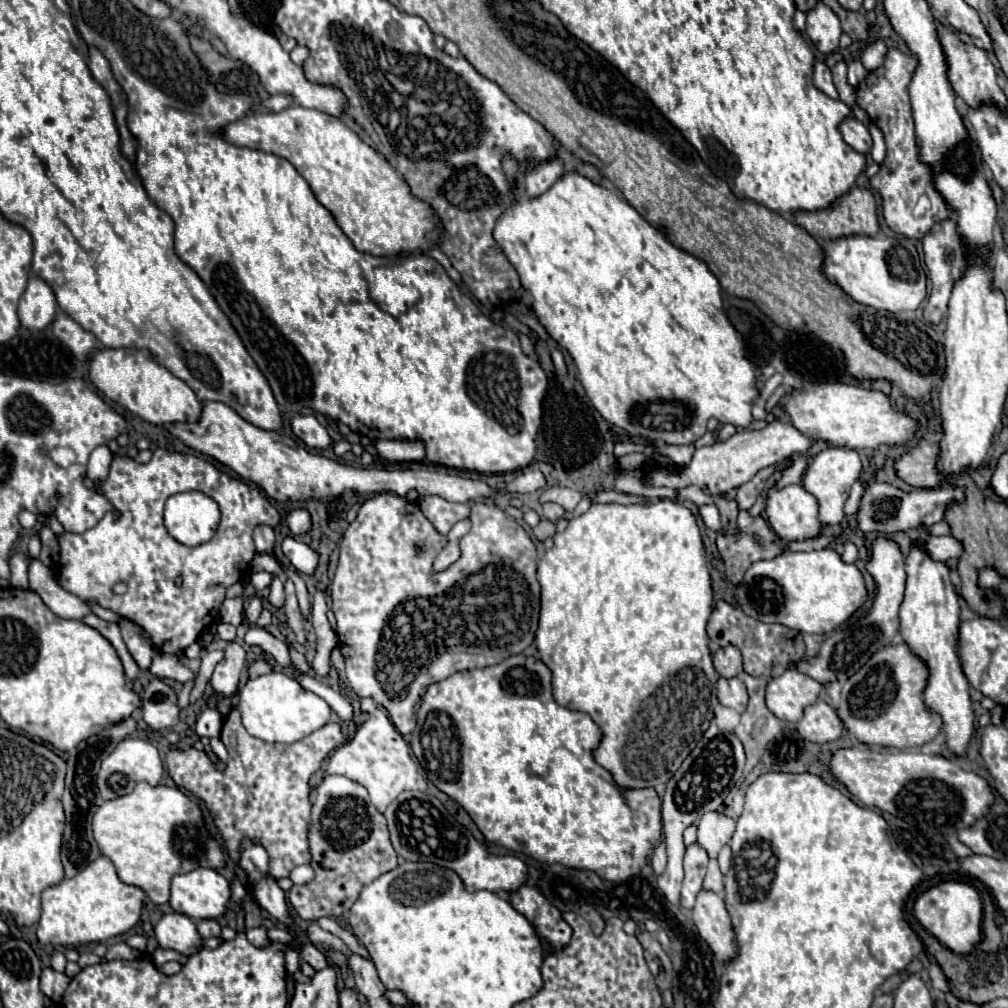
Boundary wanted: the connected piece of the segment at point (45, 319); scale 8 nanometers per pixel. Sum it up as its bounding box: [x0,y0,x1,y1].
[19,276,57,330]

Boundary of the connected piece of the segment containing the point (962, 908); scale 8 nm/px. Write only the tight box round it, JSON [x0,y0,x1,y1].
[915,882,983,954]

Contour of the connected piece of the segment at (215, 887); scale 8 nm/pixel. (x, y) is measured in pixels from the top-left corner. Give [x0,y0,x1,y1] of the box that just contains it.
[171,868,229,920]

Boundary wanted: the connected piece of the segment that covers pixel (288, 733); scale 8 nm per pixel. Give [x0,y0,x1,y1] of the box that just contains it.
[239,672,331,744]

